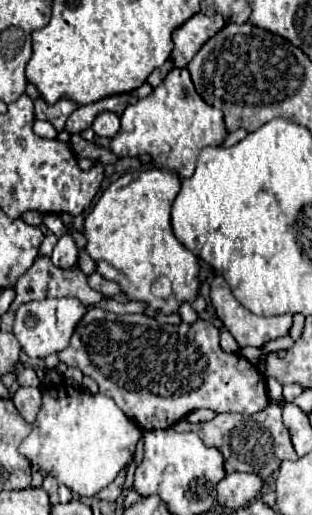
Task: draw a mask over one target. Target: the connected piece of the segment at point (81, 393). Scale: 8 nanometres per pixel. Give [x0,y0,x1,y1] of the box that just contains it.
[19,384,139,498]

